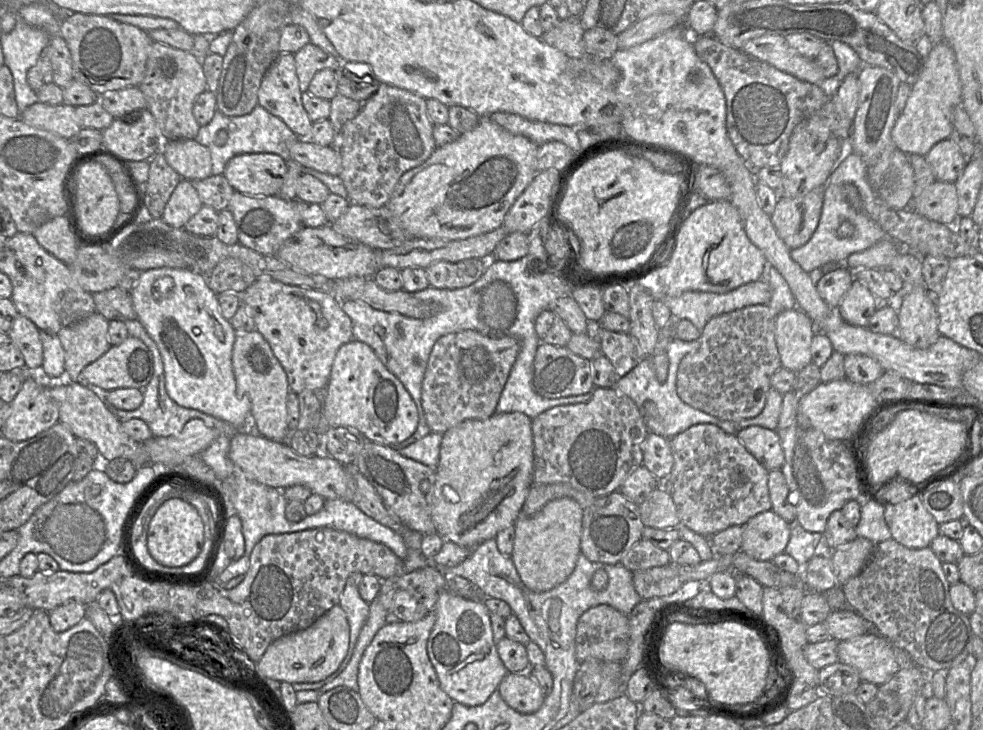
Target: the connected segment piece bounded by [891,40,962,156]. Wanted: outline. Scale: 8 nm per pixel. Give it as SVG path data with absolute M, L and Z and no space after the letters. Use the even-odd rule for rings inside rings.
M944 40L933 45L918 80L911 86L905 107L891 131L894 145L906 154L925 156L936 143L949 139L954 129L951 113L961 103L962 90L955 53Z

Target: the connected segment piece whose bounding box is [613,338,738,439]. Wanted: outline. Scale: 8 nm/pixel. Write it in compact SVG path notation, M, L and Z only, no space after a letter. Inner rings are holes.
M672 338L666 347L669 366L667 378L664 382L659 382L657 380L653 362L650 357L640 360L631 371L622 377L619 377L613 386L618 393L628 396L636 404L640 413L644 417L648 433L654 433L670 439L696 424L713 424L728 434L735 435L738 433L734 422L721 420L715 416L696 409L683 402L677 394L677 371L679 363L686 354L696 351L699 347L699 339L691 342L684 342L678 338ZM647 400L655 403L658 408L658 416L646 415L644 402Z

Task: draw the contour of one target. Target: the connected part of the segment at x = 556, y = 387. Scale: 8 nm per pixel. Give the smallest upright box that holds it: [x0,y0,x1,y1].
[532,342,594,399]

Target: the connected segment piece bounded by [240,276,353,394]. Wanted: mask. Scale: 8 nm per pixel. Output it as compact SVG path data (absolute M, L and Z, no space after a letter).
M268 276L257 278L240 296L242 304L255 322L255 329L269 343L275 357L285 370L290 390L295 394L303 390L323 392L329 382L332 363L338 348L353 338L352 322L342 311L341 301L331 292L287 285Z

